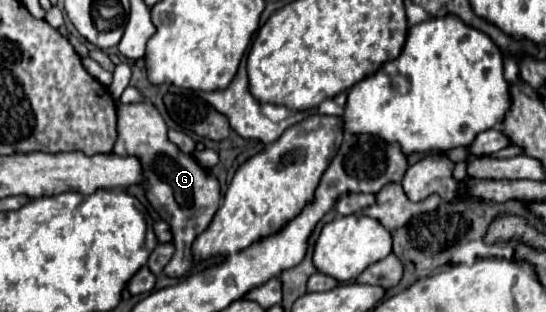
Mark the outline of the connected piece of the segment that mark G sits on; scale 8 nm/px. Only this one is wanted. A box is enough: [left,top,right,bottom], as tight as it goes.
[113,102,221,278]

